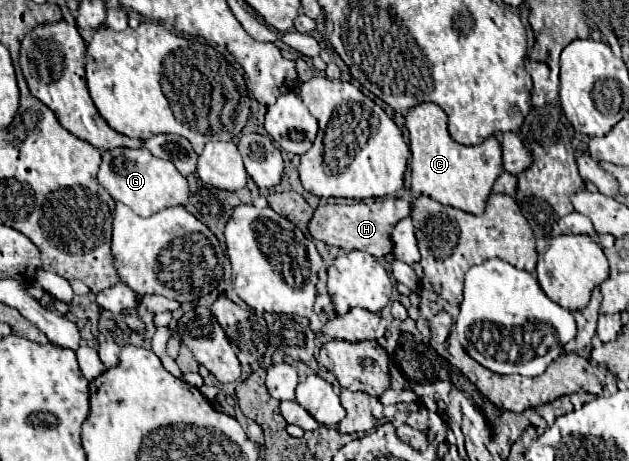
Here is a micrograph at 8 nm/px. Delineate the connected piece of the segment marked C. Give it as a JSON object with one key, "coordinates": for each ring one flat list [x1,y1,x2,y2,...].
{"coordinates":[[418,104,406,114,412,152,412,190,426,194,432,200,470,214,482,214,492,184,502,172,502,152,496,136,490,136,478,146,462,146,448,134,446,114,438,104]]}

